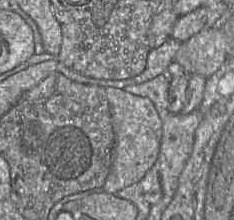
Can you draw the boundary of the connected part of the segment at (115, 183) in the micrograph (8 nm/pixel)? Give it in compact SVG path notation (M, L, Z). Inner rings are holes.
M106 88L114 131L111 162L102 192L115 195L136 184L152 168L158 158L162 137L162 122L148 98L135 96L121 89Z

